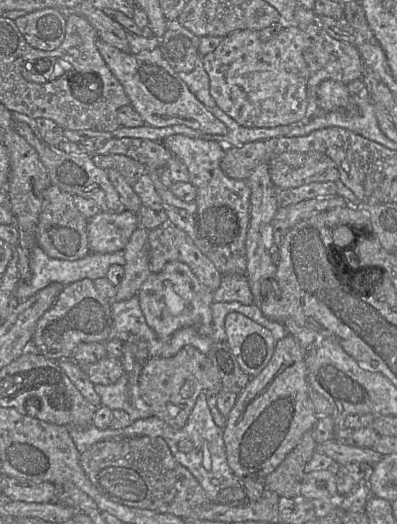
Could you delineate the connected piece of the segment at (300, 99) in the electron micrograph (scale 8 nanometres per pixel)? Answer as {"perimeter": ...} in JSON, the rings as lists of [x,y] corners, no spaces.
{"perimeter":[[[286,25],[277,37],[268,42],[262,42],[256,30],[235,31],[223,37],[214,51],[202,57],[209,76],[210,94],[217,107],[238,124],[250,128],[274,128],[302,120],[308,109],[309,69],[304,59],[308,47],[308,36],[296,25]]]}

